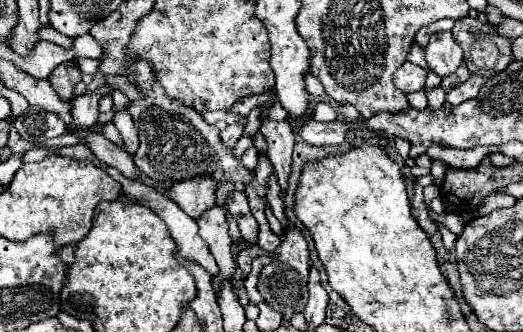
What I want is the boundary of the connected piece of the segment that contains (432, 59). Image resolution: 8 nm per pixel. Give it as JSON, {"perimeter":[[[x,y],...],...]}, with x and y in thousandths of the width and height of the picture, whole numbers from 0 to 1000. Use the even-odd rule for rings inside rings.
{"perimeter":[[[830,96],[815,139],[815,187],[837,229],[868,223],[883,193],[883,145],[868,127],[864,96]]]}

